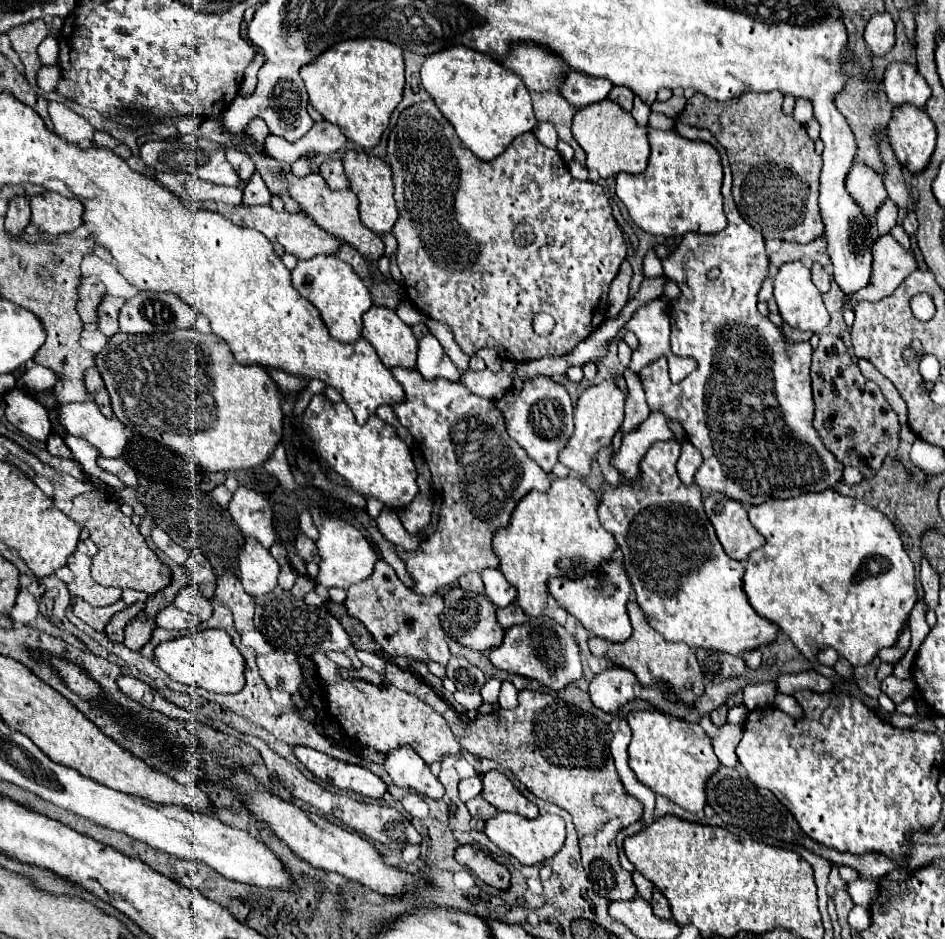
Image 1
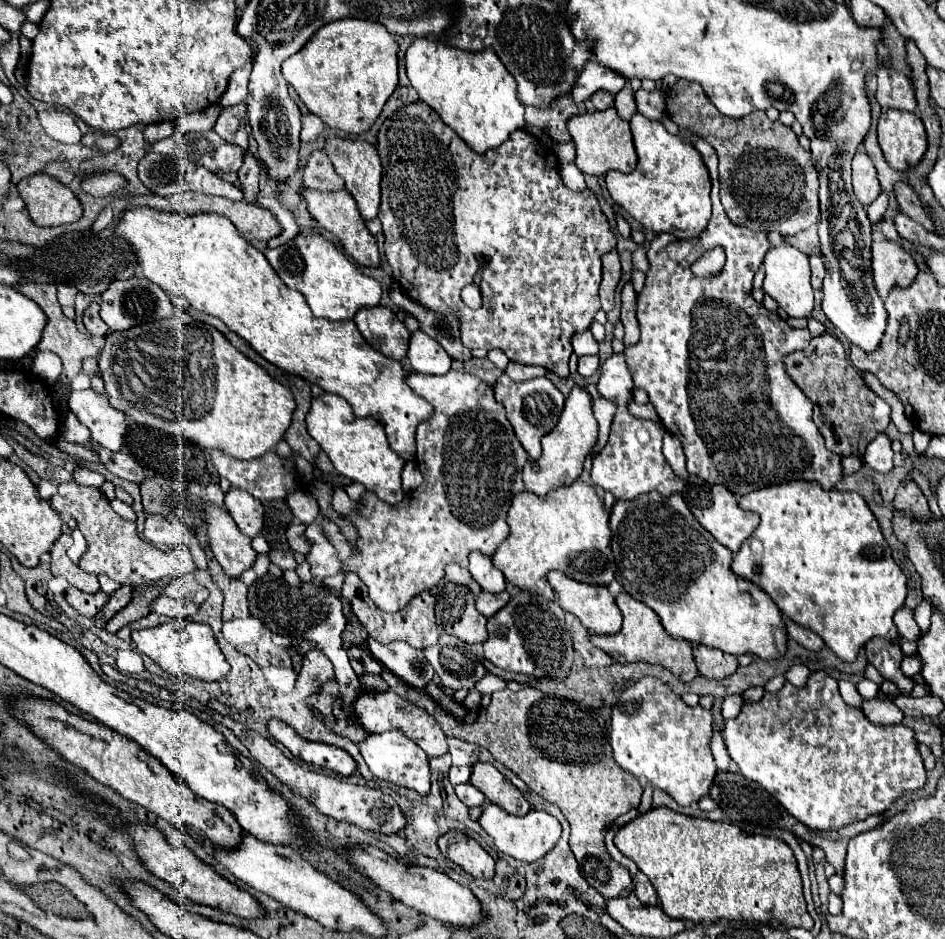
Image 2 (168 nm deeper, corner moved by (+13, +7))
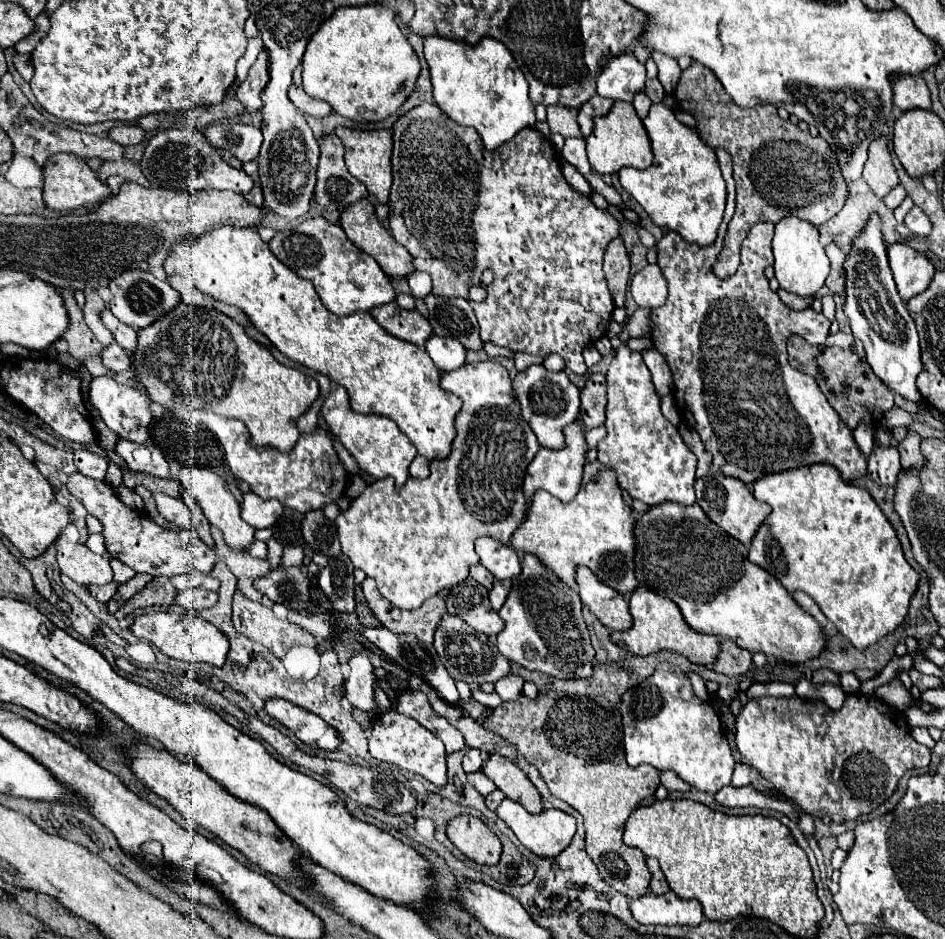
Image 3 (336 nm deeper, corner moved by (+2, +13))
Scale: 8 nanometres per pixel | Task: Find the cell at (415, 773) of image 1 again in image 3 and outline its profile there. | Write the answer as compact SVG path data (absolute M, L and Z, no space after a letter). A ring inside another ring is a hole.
M394 710L382 714L370 728L368 738L372 758L388 764L396 764L404 770L420 774L436 786L446 786L446 750L444 744L424 726L420 726L414 718L396 714Z

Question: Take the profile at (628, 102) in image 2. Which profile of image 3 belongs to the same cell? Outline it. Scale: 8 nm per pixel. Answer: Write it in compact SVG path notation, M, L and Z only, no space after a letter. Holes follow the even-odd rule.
M638 92L638 94L634 96L634 102L632 102L632 104L634 104L634 108L636 108L638 116L640 116L640 118L644 118L644 116L648 114L648 108L650 108L650 104L652 104L652 102L648 100L648 96L646 96L644 92Z

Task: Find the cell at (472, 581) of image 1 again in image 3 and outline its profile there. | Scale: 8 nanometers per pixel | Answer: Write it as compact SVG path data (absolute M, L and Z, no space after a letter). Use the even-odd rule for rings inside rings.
M482 564L472 566L472 568L470 568L470 576L472 576L476 582L480 582L484 588L488 588L488 590L490 590L490 586L492 586L492 582L494 582L494 576L492 576Z

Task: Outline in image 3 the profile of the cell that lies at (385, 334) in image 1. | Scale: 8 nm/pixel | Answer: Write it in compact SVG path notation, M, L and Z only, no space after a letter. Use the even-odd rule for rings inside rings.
M396 302L382 304L370 310L370 314L388 334L406 340L410 344L416 344L420 348L432 334L432 326L422 314L418 314L416 310L404 310Z

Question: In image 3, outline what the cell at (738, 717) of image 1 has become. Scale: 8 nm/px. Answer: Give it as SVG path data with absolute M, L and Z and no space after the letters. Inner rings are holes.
M668 662L658 664L650 678L622 694L620 712L630 766L650 764L660 772L672 770L692 788L710 794L732 782L736 762L722 732L720 718L710 702L702 702L694 694L688 676L678 666Z

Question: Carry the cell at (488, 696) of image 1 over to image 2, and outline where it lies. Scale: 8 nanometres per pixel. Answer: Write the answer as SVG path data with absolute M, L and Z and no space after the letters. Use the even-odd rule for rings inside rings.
M487 674L483 680L479 680L479 684L475 686L479 692L483 694L493 694L497 690L505 690L507 682L501 678L501 676L495 676L495 674Z

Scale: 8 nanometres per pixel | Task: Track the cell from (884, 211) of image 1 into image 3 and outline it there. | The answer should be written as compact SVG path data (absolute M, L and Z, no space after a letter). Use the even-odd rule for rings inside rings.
M898 184L894 190L890 190L886 196L884 196L884 204L888 206L888 208L898 208L900 206L900 202L906 198L906 190Z

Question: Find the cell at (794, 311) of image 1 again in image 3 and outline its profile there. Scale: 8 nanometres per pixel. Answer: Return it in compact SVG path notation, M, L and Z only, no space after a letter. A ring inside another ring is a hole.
M796 216L784 218L776 224L776 234L772 240L772 252L774 252L774 270L776 280L780 282L780 288L798 294L802 298L816 296L818 290L824 286L824 280L830 272L828 256L824 254L824 248L818 242L818 230L806 220L800 220Z

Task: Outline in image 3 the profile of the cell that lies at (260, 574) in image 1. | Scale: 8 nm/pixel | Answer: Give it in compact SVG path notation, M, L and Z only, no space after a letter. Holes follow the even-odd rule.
M178 466L176 470L176 478L182 482L184 490L190 492L192 496L196 496L196 500L200 502L202 510L204 510L204 516L208 518L208 522L216 528L222 530L224 534L224 540L230 548L234 550L242 550L246 552L250 548L250 544L254 542L254 528L250 528L242 518L240 518L240 504L236 502L236 498L230 494L226 482L214 474L212 470L208 468L198 468L198 466Z

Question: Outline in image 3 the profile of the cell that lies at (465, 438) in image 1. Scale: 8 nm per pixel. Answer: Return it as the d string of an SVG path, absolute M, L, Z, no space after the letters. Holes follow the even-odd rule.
M492 360L464 364L454 372L442 372L440 388L462 400L462 408L454 422L456 438L450 456L432 460L430 476L426 480L414 480L414 484L404 484L402 490L396 490L388 478L372 482L364 494L352 500L350 508L340 512L334 520L342 552L352 560L354 568L364 570L374 578L380 594L404 610L420 608L426 598L468 578L468 568L478 564L478 554L474 552L476 538L494 536L496 540L508 542L526 518L522 478L540 450L534 432L520 414L520 402L516 400L512 380L504 366Z

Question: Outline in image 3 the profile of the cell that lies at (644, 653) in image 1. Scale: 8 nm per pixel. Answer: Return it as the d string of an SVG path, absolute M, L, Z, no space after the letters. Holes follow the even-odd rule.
M638 586L630 596L630 614L634 618L632 628L626 632L612 632L610 640L614 644L628 648L628 652L632 652L636 656L648 656L648 654L654 654L660 650L672 650L672 652L686 656L692 664L704 664L704 666L714 664L714 660L720 652L718 640L714 636L704 636L704 634L692 630L684 622L678 606L672 600L658 596L658 594L650 592L648 588Z

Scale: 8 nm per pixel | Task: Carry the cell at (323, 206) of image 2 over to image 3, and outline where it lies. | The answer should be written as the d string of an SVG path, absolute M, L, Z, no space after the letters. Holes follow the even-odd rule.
M368 198L358 200L352 206L346 206L346 210L342 210L342 216L340 216L340 226L344 228L344 232L348 234L348 238L360 250L364 250L366 254L370 254L388 276L408 276L408 274L414 272L412 256L404 250L402 244L396 244L396 240L388 234L388 230L378 222L378 218L374 214L374 204Z

